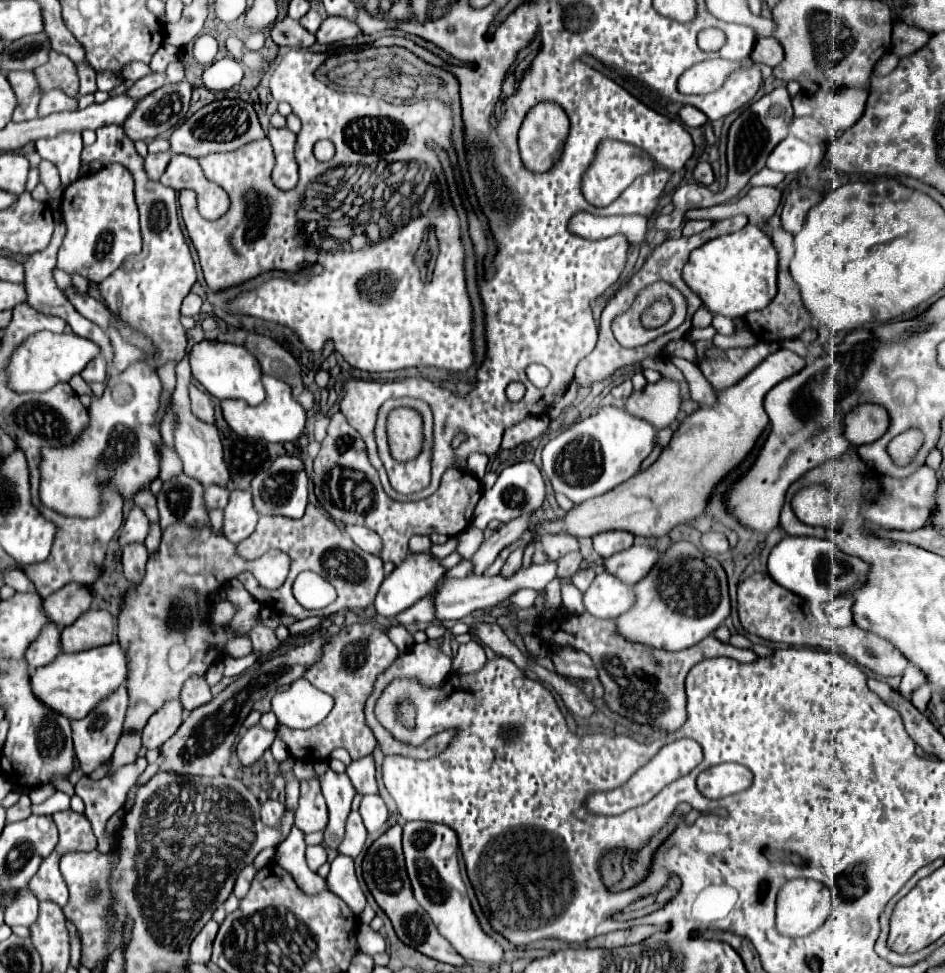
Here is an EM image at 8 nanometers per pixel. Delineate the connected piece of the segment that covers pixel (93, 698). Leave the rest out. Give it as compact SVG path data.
M119 643L95 647L79 653L61 653L53 665L45 665L31 675L33 691L45 705L59 711L69 719L81 719L91 713L101 701L113 695L121 685L127 685L129 677L129 661L127 653Z

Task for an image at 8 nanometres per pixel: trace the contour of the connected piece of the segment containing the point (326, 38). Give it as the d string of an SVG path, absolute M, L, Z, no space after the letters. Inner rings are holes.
M327 17L319 31L317 31L317 41L319 43L339 43L343 39L351 39L361 33L361 27L357 25L355 19L349 17Z

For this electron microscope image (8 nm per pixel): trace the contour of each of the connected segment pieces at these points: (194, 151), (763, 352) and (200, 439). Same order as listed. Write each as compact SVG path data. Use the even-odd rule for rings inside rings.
M219 99L195 111L181 127L173 131L173 135L169 137L169 143L175 153L183 153L199 159L209 153L235 151L257 139L265 139L265 131L257 119L253 105L241 99Z
M757 343L753 345L753 351L723 351L719 347L711 347L699 361L699 369L713 389L725 389L743 379L779 347L779 343Z
M179 379L175 393L173 393L173 417L175 417L175 451L179 459L183 461L183 471L189 473L189 477L197 477L205 487L209 485L225 485L229 481L229 471L223 461L223 447L219 439L219 431L213 423L205 423L199 417L193 415L187 395L187 381Z

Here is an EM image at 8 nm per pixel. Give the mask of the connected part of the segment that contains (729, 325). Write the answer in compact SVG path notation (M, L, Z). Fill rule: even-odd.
M715 315L713 319L713 327L717 333L723 333L723 335L731 335L735 333L735 321L725 317L725 315Z

